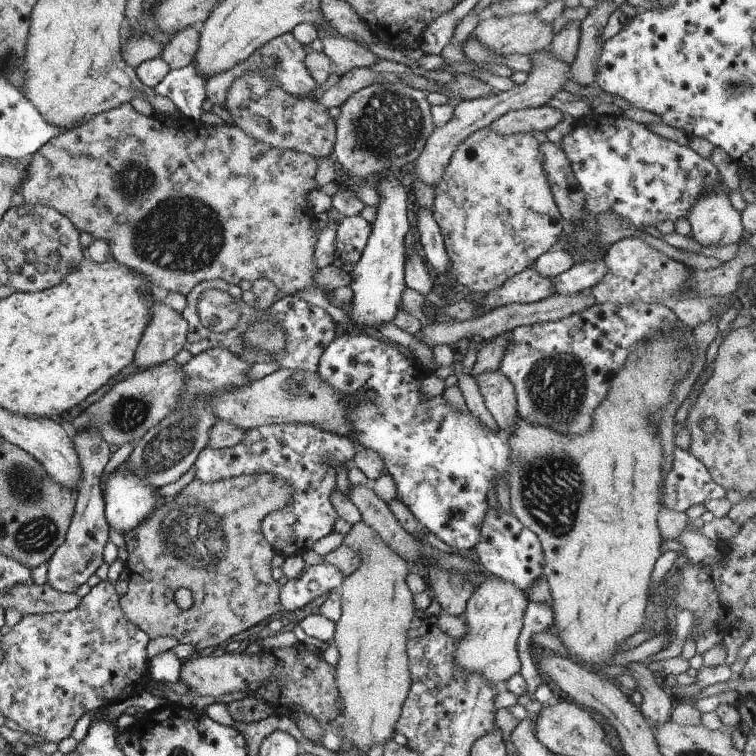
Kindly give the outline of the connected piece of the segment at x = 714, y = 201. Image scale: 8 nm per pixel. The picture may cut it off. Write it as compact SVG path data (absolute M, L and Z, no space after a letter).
M715 184L713 190L705 190L697 200L691 204L686 216L690 224L690 238L701 246L725 246L742 241L745 236L740 221L740 213L729 202L729 191L722 185Z

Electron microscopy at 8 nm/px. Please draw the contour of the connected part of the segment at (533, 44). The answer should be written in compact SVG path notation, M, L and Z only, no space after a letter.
M537 12L480 20L470 34L481 46L489 48L495 54L503 54L505 56L507 54L529 55L531 52L546 49L552 41L553 35L552 22L541 22Z

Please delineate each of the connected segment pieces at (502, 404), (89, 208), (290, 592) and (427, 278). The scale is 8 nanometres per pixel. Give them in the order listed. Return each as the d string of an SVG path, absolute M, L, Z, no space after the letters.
M491 370L473 376L483 398L483 404L495 420L500 433L513 434L516 398L513 384L499 372Z
M123 103L117 108L103 111L86 118L76 127L59 133L51 140L47 140L32 155L28 157L29 166L25 170L25 180L21 180L17 192L21 194L28 205L39 205L54 208L60 212L78 232L91 234L93 240L103 240L110 250L110 258L119 264L134 270L142 276L149 285L165 288L168 292L179 292L186 296L197 282L213 279L224 280L227 284L237 285L241 280L253 282L265 278L275 285L279 292L293 295L303 288L318 288L313 280L315 274L315 260L311 259L315 250L316 234L311 230L312 213L307 204L307 195L316 188L315 158L309 154L290 150L269 148L267 144L257 142L245 132L241 132L235 125L225 124L206 128L189 121L187 118L172 119L171 116L144 116L137 113L129 103Z
M317 564L304 566L301 574L287 579L287 582L278 588L280 606L287 610L299 610L317 596L329 592L340 586L343 575L335 566Z
M417 246L411 250L404 250L403 272L404 283L407 288L423 294L424 297L431 294L433 291L432 273Z

